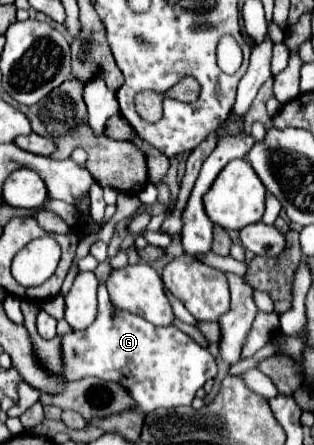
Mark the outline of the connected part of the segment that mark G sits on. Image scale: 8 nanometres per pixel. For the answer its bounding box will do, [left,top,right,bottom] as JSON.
[62,283,216,413]

